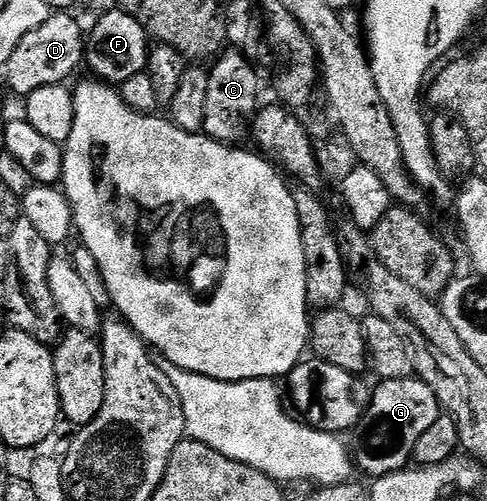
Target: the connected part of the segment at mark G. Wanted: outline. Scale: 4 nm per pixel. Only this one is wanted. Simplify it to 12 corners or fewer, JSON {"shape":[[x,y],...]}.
{"shape":[[383,379],[356,426],[369,477],[411,466],[438,419],[423,379]]}

